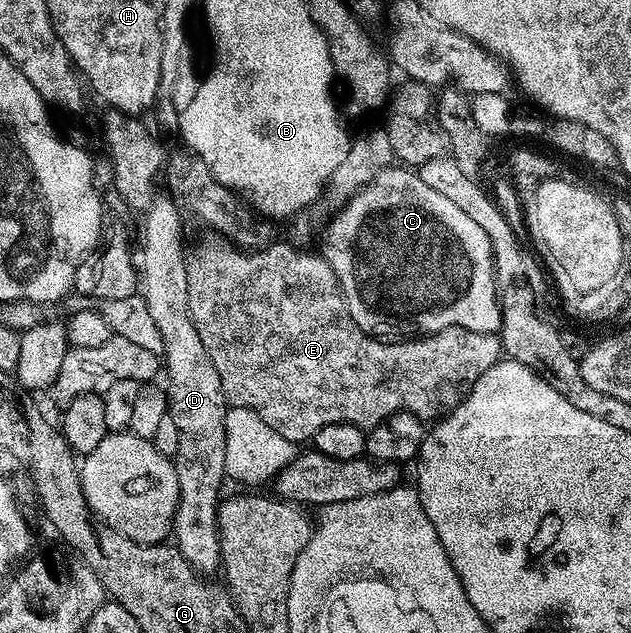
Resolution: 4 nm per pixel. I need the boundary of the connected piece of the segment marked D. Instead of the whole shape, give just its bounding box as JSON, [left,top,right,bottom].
[139,200,227,575]

